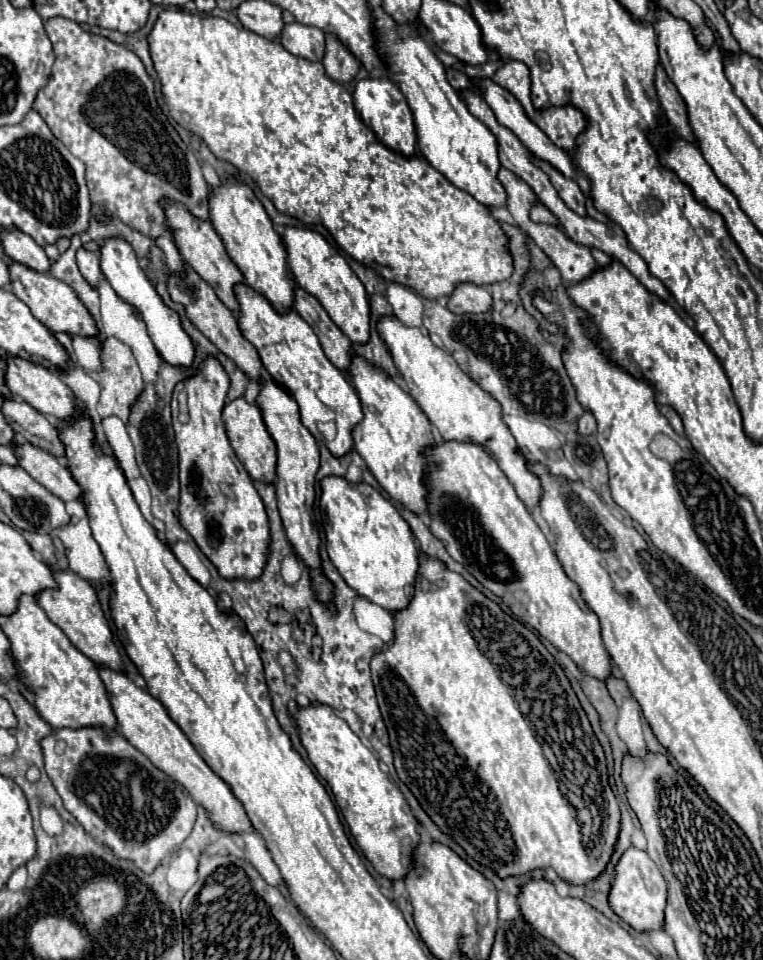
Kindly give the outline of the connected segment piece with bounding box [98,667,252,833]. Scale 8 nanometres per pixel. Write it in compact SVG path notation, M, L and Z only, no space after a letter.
M98 667L98 673L106 687L108 699L112 703L112 711L118 721L116 729L140 753L144 753L160 771L168 773L174 781L184 785L188 789L188 793L192 795L192 799L208 811L212 823L218 829L230 831L230 833L252 831L252 823L248 821L242 803L234 797L230 787L204 763L204 759L192 747L192 743L182 733L182 729L170 719L166 707L158 699L154 699L146 689L140 689L138 685L134 685L134 681L126 673L114 671L108 667Z

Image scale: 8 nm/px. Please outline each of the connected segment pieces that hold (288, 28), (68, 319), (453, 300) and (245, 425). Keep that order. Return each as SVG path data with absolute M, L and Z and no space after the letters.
M288 23L280 31L280 43L296 57L321 62L325 52L325 34L314 26Z
M18 261L10 263L8 267L10 271L10 291L28 305L28 309L32 311L32 315L46 325L50 331L58 333L72 333L72 335L80 335L80 337L94 337L98 335L98 329L94 325L94 319L90 317L90 313L86 311L86 307L80 303L80 299L76 297L76 293L60 279L52 277L50 273L40 273L34 271Z
M460 283L448 301L448 309L456 315L484 313L492 307L492 295L488 289L472 283Z
M238 397L224 405L222 421L224 421L232 449L236 451L236 457L244 463L250 477L256 481L262 481L262 483L272 483L276 479L276 473L274 473L276 471L276 445L266 431L260 409L252 403L248 403L244 397Z

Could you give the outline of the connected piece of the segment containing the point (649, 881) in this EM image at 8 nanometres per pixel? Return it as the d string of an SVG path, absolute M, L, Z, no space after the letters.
M628 847L620 861L614 867L614 879L608 893L608 905L612 911L636 931L662 929L664 927L664 905L666 905L666 885L662 873L656 869L656 863L648 857L646 851Z

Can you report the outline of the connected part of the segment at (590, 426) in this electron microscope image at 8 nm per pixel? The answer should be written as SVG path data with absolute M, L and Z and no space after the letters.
M586 411L586 413L580 417L580 421L578 421L578 431L580 431L582 435L592 435L592 433L596 433L596 419L594 419L594 415L592 415L590 411Z

